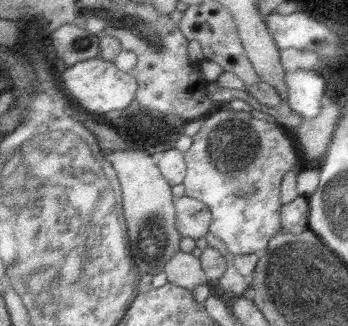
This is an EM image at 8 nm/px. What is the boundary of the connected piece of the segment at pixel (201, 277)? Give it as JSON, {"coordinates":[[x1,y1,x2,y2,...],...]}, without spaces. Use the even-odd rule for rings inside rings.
{"coordinates":[[191,253,173,255,173,259,169,259,169,263,165,263,163,273,167,277,167,283,187,289,189,293,193,293,193,289,199,285,209,285,205,271,201,271,199,259,193,257]]}

